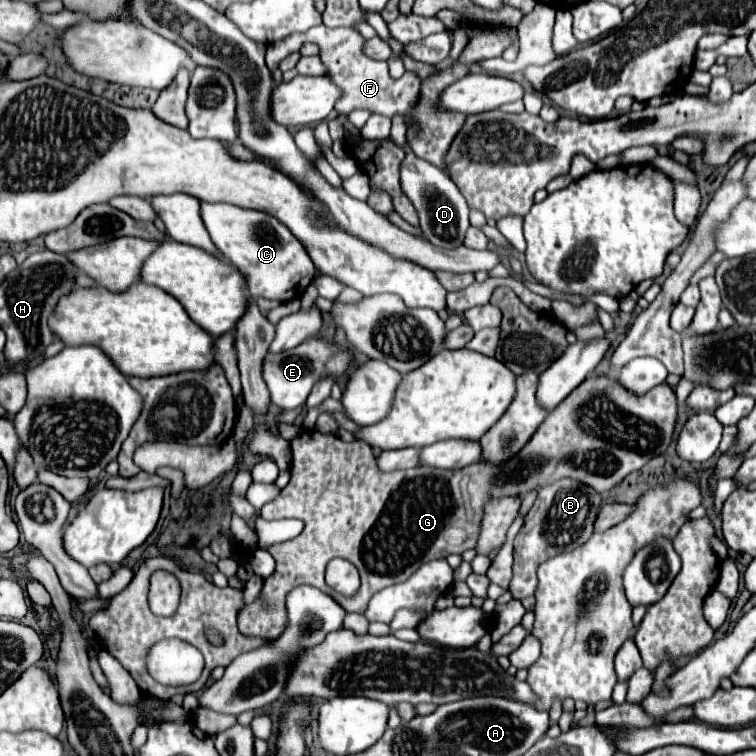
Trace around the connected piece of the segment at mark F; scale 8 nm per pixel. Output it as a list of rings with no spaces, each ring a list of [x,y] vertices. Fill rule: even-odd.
[[[321,24],[321,26],[315,26],[307,32],[303,32],[303,34],[291,34],[291,38],[285,38],[283,42],[273,42],[267,46],[269,70],[275,70],[277,64],[285,56],[299,50],[305,42],[315,42],[319,48],[323,48],[321,60],[329,68],[327,76],[335,78],[335,82],[339,82],[339,86],[343,86],[343,98],[339,100],[339,106],[335,106],[337,114],[349,114],[353,110],[369,110],[371,114],[381,114],[391,120],[399,114],[407,128],[419,130],[419,124],[413,118],[411,110],[419,102],[420,78],[413,72],[407,71],[400,79],[391,78],[387,62],[375,62],[361,54],[361,46],[365,40],[355,28],[327,28]]]

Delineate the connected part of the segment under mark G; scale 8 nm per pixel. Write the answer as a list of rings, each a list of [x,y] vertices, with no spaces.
[[[587,376],[583,384],[579,384],[555,410],[549,412],[543,426],[537,430],[535,438],[523,448],[519,458],[511,458],[503,470],[491,470],[491,466],[483,466],[477,462],[473,466],[461,470],[431,470],[431,466],[417,466],[411,470],[395,470],[395,472],[381,472],[375,466],[375,458],[371,446],[367,442],[355,440],[351,444],[339,440],[335,434],[321,434],[317,430],[301,432],[297,438],[291,440],[291,480],[279,492],[279,496],[267,502],[261,508],[263,520],[281,520],[281,518],[297,518],[305,522],[303,532],[287,542],[273,544],[269,548],[271,556],[275,558],[275,572],[263,584],[263,598],[271,598],[275,606],[271,612],[263,602],[253,602],[245,606],[237,616],[237,626],[241,634],[259,634],[259,638],[279,638],[287,628],[287,608],[285,598],[287,594],[301,586],[315,586],[323,592],[325,584],[325,566],[333,558],[345,558],[353,562],[361,574],[361,588],[353,598],[343,598],[341,594],[327,590],[325,594],[335,596],[333,600],[347,612],[365,614],[371,596],[387,586],[405,582],[411,574],[415,574],[423,564],[431,560],[445,558],[447,554],[461,554],[475,546],[479,534],[479,518],[483,516],[483,502],[487,498],[495,498],[495,494],[519,496],[527,494],[535,486],[545,486],[545,482],[555,482],[563,476],[579,478],[579,482],[587,482],[587,486],[607,492],[627,474],[641,470],[651,458],[661,456],[675,432],[677,424],[677,398],[675,392],[667,384],[655,386],[643,398],[635,398],[621,390],[621,386],[607,378],[607,376]]]

